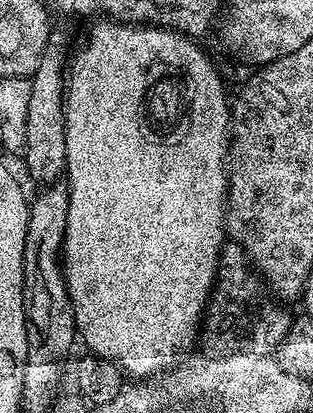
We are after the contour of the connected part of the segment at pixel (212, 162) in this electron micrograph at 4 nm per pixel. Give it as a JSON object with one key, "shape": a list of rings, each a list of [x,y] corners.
{"shape":[[[99,20],[99,21],[103,21],[103,22],[99,22],[99,23],[97,23],[97,24],[96,24],[96,26],[95,26],[95,27],[93,27],[93,28],[92,28],[92,30],[91,30],[91,31],[89,31],[89,32],[88,32],[88,34],[87,34],[87,43],[85,43],[85,44],[84,44],[84,46],[83,46],[83,47],[81,47],[81,48],[80,48],[80,50],[79,50],[79,51],[77,51],[77,52],[76,52],[76,54],[75,54],[75,51],[74,51],[74,54],[73,54],[73,57],[72,57],[72,58],[71,58],[71,59],[70,59],[70,62],[69,62],[69,77],[68,77],[68,78],[67,78],[67,79],[66,79],[66,82],[65,82],[65,97],[64,97],[64,100],[63,100],[63,111],[64,111],[64,112],[65,112],[65,156],[66,156],[66,157],[67,157],[67,165],[66,165],[66,167],[65,167],[65,175],[66,175],[66,174],[67,174],[67,178],[68,178],[68,180],[67,180],[67,179],[66,179],[66,181],[67,181],[67,183],[66,183],[66,187],[67,187],[67,195],[68,195],[68,196],[69,196],[69,216],[68,216],[68,217],[67,217],[67,223],[66,223],[66,224],[65,224],[65,240],[64,240],[64,241],[63,241],[63,252],[62,252],[62,255],[61,255],[61,265],[62,265],[62,267],[63,267],[63,278],[64,278],[64,279],[65,279],[65,280],[66,280],[66,281],[67,281],[67,291],[68,291],[68,292],[69,292],[69,300],[70,300],[70,301],[71,301],[71,303],[72,303],[72,304],[73,304],[73,312],[74,312],[74,313],[75,313],[75,329],[76,329],[76,331],[77,331],[77,334],[78,334],[78,337],[79,337],[79,338],[80,338],[80,339],[81,339],[81,342],[84,342],[84,344],[85,344],[85,345],[87,345],[87,346],[88,346],[88,348],[89,348],[89,349],[91,349],[91,350],[88,350],[88,351],[90,351],[90,353],[91,353],[91,354],[92,354],[92,355],[94,355],[94,357],[97,357],[97,358],[102,358],[102,359],[104,359],[104,360],[114,360],[114,361],[115,361],[115,362],[116,362],[116,363],[117,363],[117,366],[118,366],[118,369],[120,369],[120,370],[122,370],[122,371],[123,371],[123,373],[124,373],[124,375],[127,375],[127,376],[130,376],[130,377],[131,377],[131,378],[132,378],[132,379],[135,379],[135,380],[142,380],[142,379],[144,379],[144,378],[150,378],[150,377],[151,377],[151,375],[152,375],[152,374],[154,374],[154,373],[156,373],[156,372],[162,372],[162,371],[164,371],[164,370],[166,370],[166,369],[168,369],[168,368],[170,368],[170,367],[172,367],[172,366],[174,366],[174,365],[176,365],[176,362],[177,362],[177,359],[178,359],[178,358],[179,358],[179,357],[180,357],[180,355],[179,355],[179,356],[178,356],[178,354],[179,354],[179,353],[181,353],[181,352],[182,352],[182,350],[187,350],[187,349],[189,349],[189,348],[190,348],[190,346],[191,346],[191,345],[193,345],[193,344],[194,344],[194,342],[197,342],[197,339],[198,339],[198,338],[199,338],[199,337],[200,337],[200,334],[201,334],[201,323],[202,323],[202,320],[203,320],[203,316],[204,316],[204,313],[205,313],[205,311],[206,311],[206,309],[207,309],[207,299],[208,299],[208,298],[210,298],[210,296],[211,296],[211,287],[212,287],[212,286],[214,286],[214,285],[215,285],[215,276],[216,276],[216,274],[218,274],[218,272],[219,272],[219,260],[220,260],[220,257],[221,257],[221,255],[222,255],[222,253],[223,253],[223,251],[224,251],[224,249],[225,249],[225,241],[224,241],[224,242],[223,242],[223,238],[224,238],[224,239],[225,239],[225,203],[226,203],[226,201],[227,201],[227,183],[228,183],[228,181],[229,181],[229,147],[230,147],[230,144],[231,144],[231,107],[230,107],[230,105],[229,105],[229,94],[228,94],[228,98],[227,98],[227,90],[226,90],[226,88],[225,88],[225,87],[223,87],[223,78],[222,78],[222,76],[221,76],[221,75],[219,75],[219,70],[218,70],[218,68],[217,68],[217,67],[215,67],[215,62],[214,62],[214,60],[213,60],[213,59],[211,59],[211,58],[210,58],[210,56],[209,56],[209,55],[207,55],[207,54],[206,54],[206,52],[205,52],[205,51],[203,51],[203,50],[202,50],[202,48],[201,48],[201,47],[199,47],[199,46],[198,46],[198,44],[197,44],[197,43],[195,43],[195,42],[198,42],[198,41],[196,41],[196,39],[195,39],[195,38],[194,38],[194,37],[191,37],[191,36],[188,36],[188,35],[186,35],[186,34],[184,34],[184,33],[182,33],[182,32],[180,32],[180,31],[178,31],[178,30],[173,30],[173,29],[170,29],[170,28],[168,28],[168,27],[166,27],[166,26],[153,26],[153,25],[150,25],[150,24],[128,24],[128,23],[127,23],[127,22],[126,22],[126,21],[123,21],[123,20],[119,20],[119,21],[115,21],[115,20]]]}

